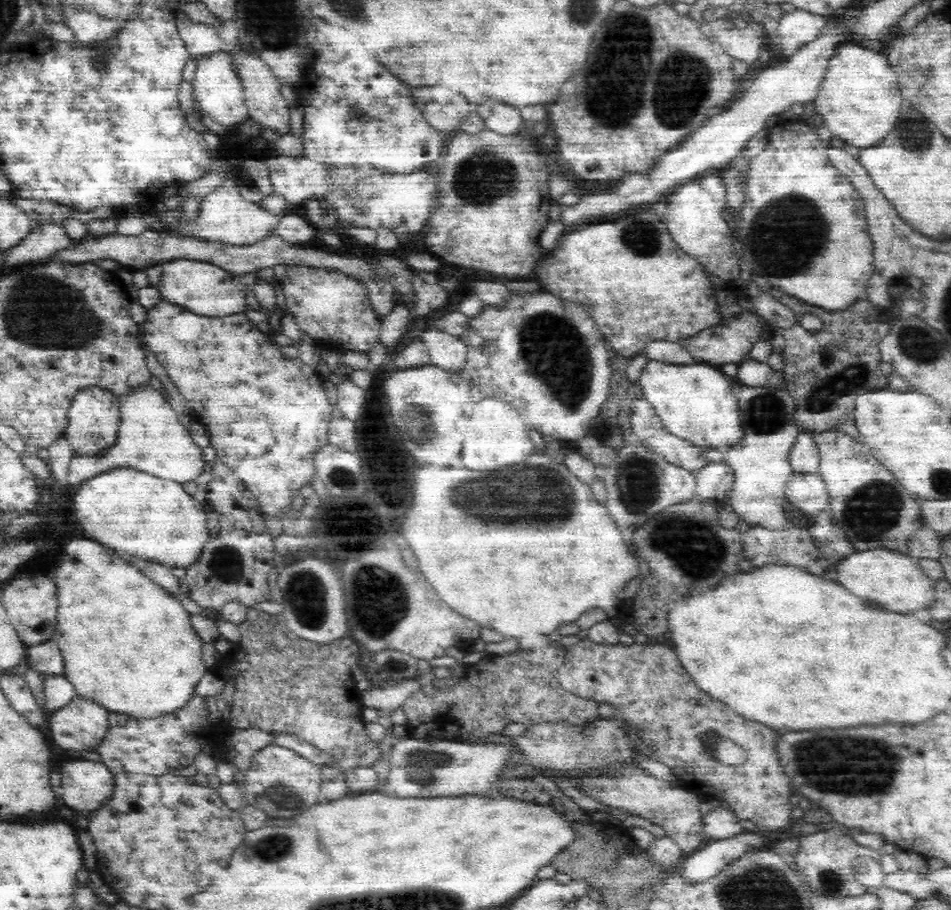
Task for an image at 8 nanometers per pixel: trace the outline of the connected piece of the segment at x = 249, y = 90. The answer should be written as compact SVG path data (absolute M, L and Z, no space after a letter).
M242 48L236 57L239 60L243 83L246 84L245 106L248 116L260 126L260 129L270 130L276 136L276 140L282 136L288 136L293 132L294 124L299 121L298 110L289 107L282 97L282 93L280 93L281 81L272 74L268 65L264 64L256 55L248 54L246 49Z

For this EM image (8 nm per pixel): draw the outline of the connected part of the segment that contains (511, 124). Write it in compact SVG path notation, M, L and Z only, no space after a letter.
M486 100L484 104L476 105L475 112L484 122L485 129L492 130L500 135L514 134L522 122L519 110L508 106L508 104L492 102L492 100Z

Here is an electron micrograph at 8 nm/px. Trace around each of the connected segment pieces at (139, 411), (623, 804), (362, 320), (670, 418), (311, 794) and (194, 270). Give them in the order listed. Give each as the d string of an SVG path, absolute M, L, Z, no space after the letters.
M148 382L132 385L117 401L119 420L112 444L96 452L75 452L61 486L74 488L99 472L120 465L139 468L144 472L151 472L154 476L178 482L194 480L203 471L206 462L203 459L203 451L192 441L190 434L178 421L178 413L170 404L167 395L150 386Z
M634 771L631 777L623 779L604 779L603 798L612 807L619 807L629 814L635 814L659 824L680 846L688 850L700 848L702 844L710 844L716 838L707 836L707 828L704 828L703 814L698 809L700 800L695 796L696 792L687 787L673 786L664 780L650 775L644 775L640 771Z
M288 264L284 277L280 280L283 287L286 310L293 315L293 319L302 331L305 331L315 341L328 340L344 350L365 352L378 344L378 334L381 329L380 321L372 314L372 307L368 306L368 295L364 283L358 276L340 270L335 266L314 264Z
M649 359L643 365L637 384L664 430L673 435L701 448L724 449L738 440L740 427L736 396L732 394L732 386L726 376L716 368L704 364L676 366Z
M265 746L250 758L250 768L242 785L248 803L265 810L269 818L291 819L318 804L321 795L322 773L314 764L285 746Z
M182 257L170 258L160 264L162 272L156 286L164 301L180 304L206 316L224 316L228 312L242 312L246 308L244 285L237 272L212 264L211 261Z

